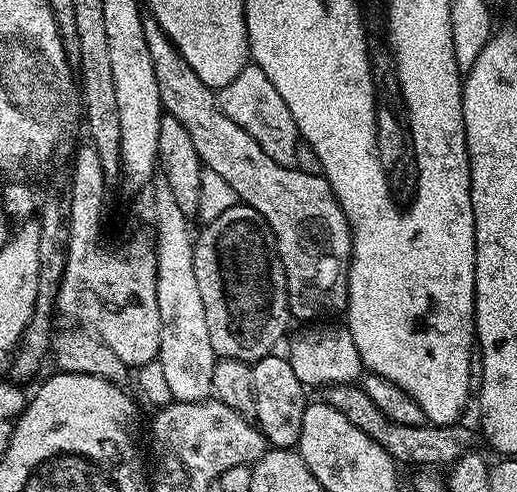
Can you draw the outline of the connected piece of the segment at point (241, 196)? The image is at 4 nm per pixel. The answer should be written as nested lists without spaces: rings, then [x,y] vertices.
[[[150,16],[144,19],[143,24],[145,42],[160,91],[162,111],[168,116],[177,118],[177,122],[185,126],[185,131],[193,142],[193,150],[197,150],[204,169],[213,174],[221,174],[221,178],[225,178],[225,182],[233,186],[236,197],[253,210],[257,210],[261,218],[265,218],[275,239],[275,249],[279,251],[281,266],[285,270],[287,305],[292,317],[296,321],[303,320],[299,322],[319,322],[324,318],[338,317],[335,316],[338,312],[339,315],[346,313],[347,266],[351,263],[351,228],[329,182],[318,171],[302,172],[299,166],[286,168],[273,162],[273,158],[269,158],[269,154],[265,154],[265,150],[261,150],[261,146],[257,146],[257,142],[253,142],[253,138],[249,138],[249,134],[245,134],[245,130],[241,130],[241,126],[237,126],[233,118],[229,118],[219,109],[218,95],[209,86],[205,86],[201,78],[197,78],[193,68],[185,62],[185,58],[176,50],[159,24]]]

